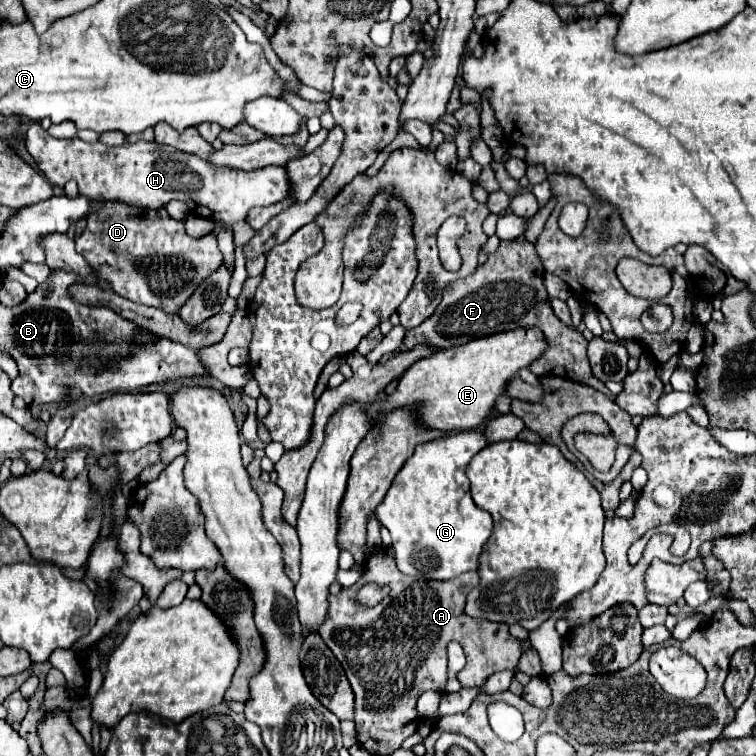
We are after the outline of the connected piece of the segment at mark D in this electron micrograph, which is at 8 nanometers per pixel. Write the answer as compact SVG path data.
M110 203L110 207L104 205L98 213L92 213L88 217L86 231L80 239L76 239L76 251L88 261L98 279L112 287L114 293L140 305L158 307L166 313L180 313L182 305L188 301L188 297L192 297L198 285L222 265L222 253L214 233L194 239L186 233L184 221L172 219L166 209L136 209L124 203Z

